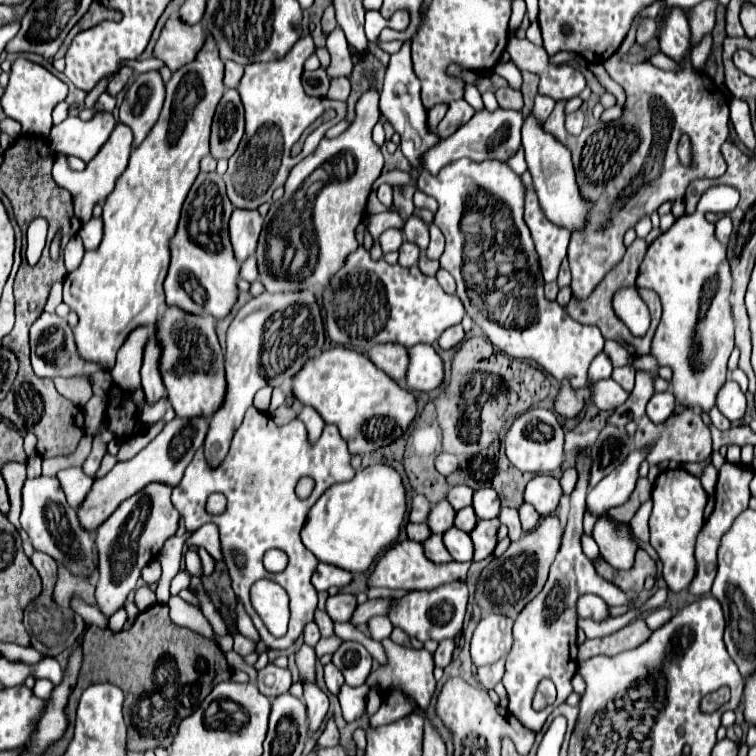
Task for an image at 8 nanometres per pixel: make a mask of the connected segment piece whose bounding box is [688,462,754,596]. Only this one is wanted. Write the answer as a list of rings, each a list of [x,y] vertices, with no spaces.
[[[726,462],[720,468],[720,476],[718,476],[718,484],[716,484],[716,492],[714,492],[714,512],[710,514],[710,518],[706,520],[702,532],[698,534],[696,540],[696,576],[692,580],[692,584],[688,586],[688,592],[692,596],[704,596],[710,592],[714,576],[716,576],[716,564],[718,564],[718,546],[720,540],[724,536],[724,532],[728,532],[728,528],[732,526],[732,522],[736,520],[736,516],[740,512],[744,512],[748,508],[748,500],[750,500],[750,490],[748,484],[754,476],[754,470],[750,466],[742,466],[742,464],[730,464]]]

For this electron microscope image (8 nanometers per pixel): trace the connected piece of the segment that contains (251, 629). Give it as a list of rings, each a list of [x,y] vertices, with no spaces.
[[[237,599],[236,605],[236,613],[237,613],[237,628],[241,634],[244,634],[247,638],[254,640],[254,642],[258,643],[260,641],[260,636],[258,631],[253,625],[253,622],[249,615],[246,613],[243,604],[239,599]]]

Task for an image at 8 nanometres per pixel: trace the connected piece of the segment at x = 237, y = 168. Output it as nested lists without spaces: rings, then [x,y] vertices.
[[[304,36],[294,44],[294,48],[280,60],[264,64],[248,64],[240,80],[238,92],[246,110],[246,134],[230,158],[226,170],[226,188],[228,198],[236,208],[254,210],[264,202],[270,202],[272,192],[282,186],[298,162],[290,156],[292,144],[300,134],[328,109],[334,109],[340,122],[346,117],[347,104],[327,97],[304,96],[300,76],[304,72],[304,62],[316,50],[312,36]]]

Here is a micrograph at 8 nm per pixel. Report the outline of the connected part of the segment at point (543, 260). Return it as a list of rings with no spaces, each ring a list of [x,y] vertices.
[[[528,172],[522,176],[522,180],[524,180],[524,186],[526,186],[524,220],[526,220],[526,224],[532,232],[532,240],[536,244],[536,252],[540,256],[540,268],[542,268],[544,280],[554,282],[556,276],[558,276],[560,262],[566,256],[570,234],[564,228],[558,228],[558,226],[554,226],[552,222],[546,220],[546,216],[540,210],[540,204],[536,200],[532,180],[530,180]]]

